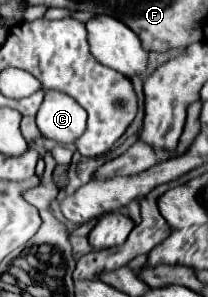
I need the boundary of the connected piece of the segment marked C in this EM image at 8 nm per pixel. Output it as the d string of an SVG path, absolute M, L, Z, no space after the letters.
M49 90L37 112L37 126L45 138L51 138L63 146L73 146L85 132L87 112L61 92Z

